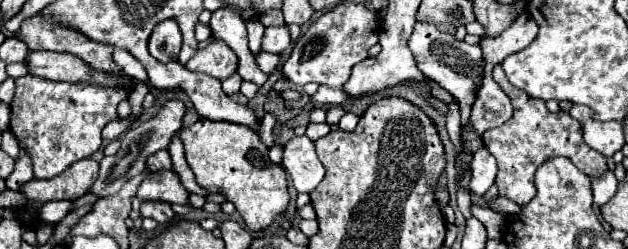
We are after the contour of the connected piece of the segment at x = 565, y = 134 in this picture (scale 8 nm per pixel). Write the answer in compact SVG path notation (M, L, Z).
M502 63L494 65L494 81L502 87L502 91L506 95L510 95L512 105L514 105L514 115L510 117L510 121L506 121L500 127L488 129L482 135L484 147L498 161L496 187L498 187L500 197L506 197L518 205L526 205L536 193L534 173L538 171L538 167L542 163L546 163L548 159L554 159L554 157L570 159L588 177L602 177L602 173L608 171L606 157L586 145L586 141L582 137L582 123L578 123L576 119L572 119L564 111L558 111L558 113L548 111L548 107L542 99L528 97L526 93L522 93L520 89L510 85L506 81L506 73L502 69Z

